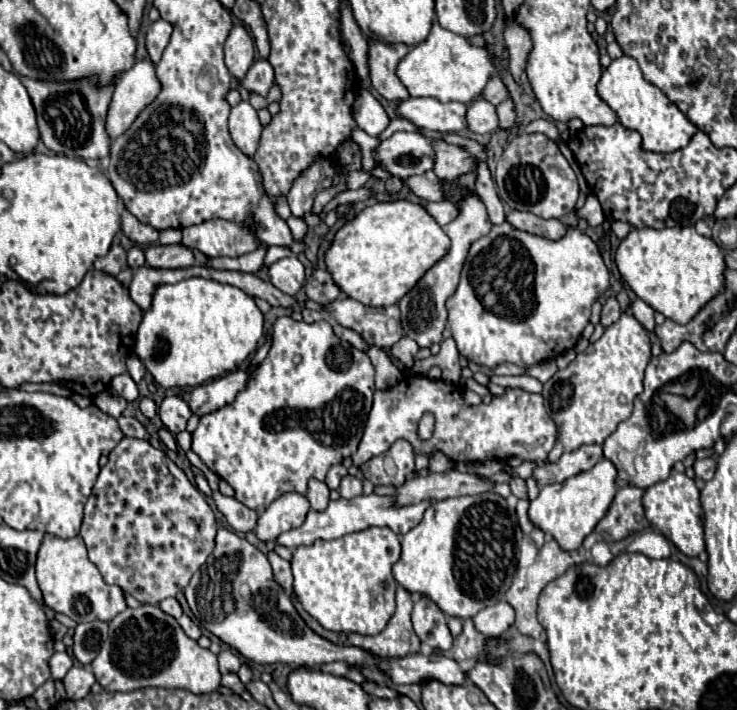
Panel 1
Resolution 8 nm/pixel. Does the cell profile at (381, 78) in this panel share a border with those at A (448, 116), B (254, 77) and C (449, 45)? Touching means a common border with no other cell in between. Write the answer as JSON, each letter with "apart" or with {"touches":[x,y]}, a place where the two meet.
{"A":{"touches":[402,99]},"B":"apart","C":{"touches":[397,76]}}

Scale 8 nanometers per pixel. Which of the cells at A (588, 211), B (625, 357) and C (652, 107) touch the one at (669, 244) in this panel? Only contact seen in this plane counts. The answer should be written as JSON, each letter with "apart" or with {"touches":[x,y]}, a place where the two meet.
{"A":"apart","B":"apart","C":"apart"}

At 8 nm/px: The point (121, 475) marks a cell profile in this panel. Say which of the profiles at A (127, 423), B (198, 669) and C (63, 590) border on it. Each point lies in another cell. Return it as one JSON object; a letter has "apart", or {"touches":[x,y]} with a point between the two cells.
{"A":{"touches":[136,437]},"B":{"touches":[150,604]},"C":{"touches":[98,568]}}

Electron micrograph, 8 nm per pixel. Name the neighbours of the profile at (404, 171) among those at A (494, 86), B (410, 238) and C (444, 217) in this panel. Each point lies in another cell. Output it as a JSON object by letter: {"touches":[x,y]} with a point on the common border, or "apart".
{"A":"apart","B":"apart","C":"apart"}

